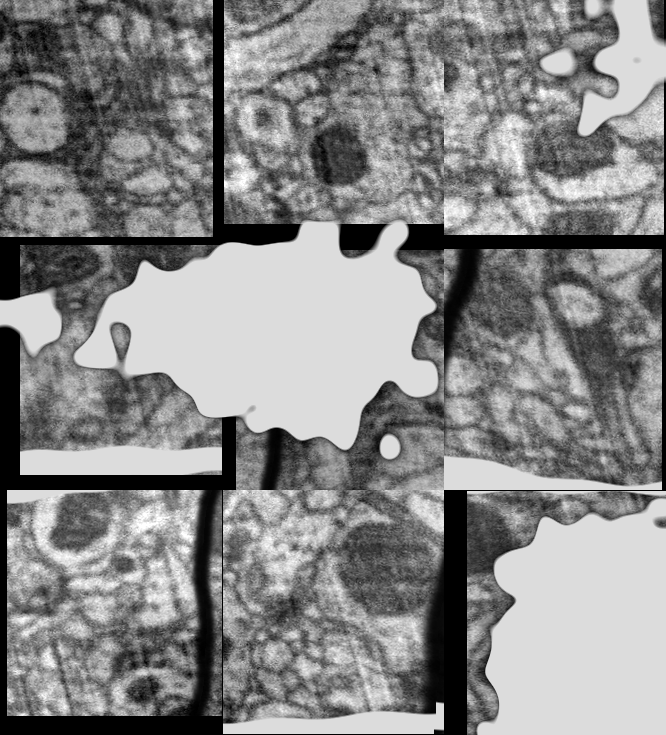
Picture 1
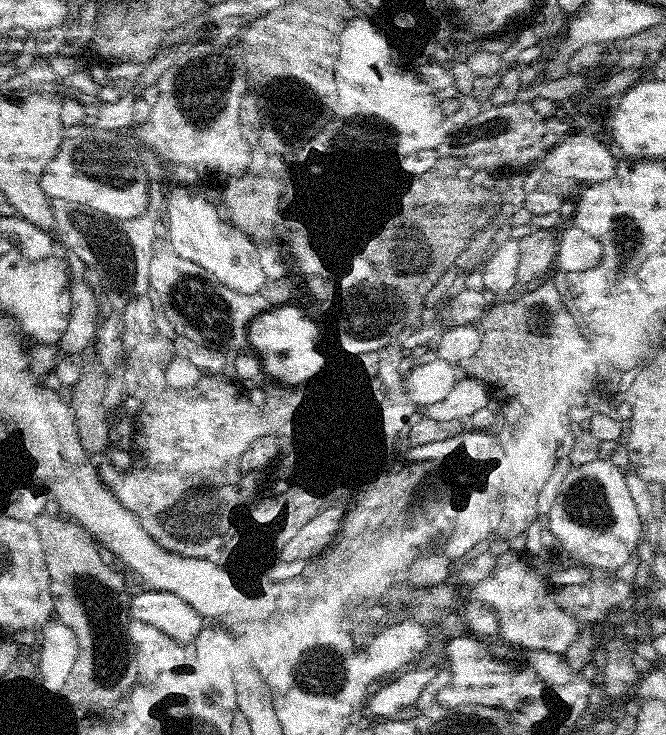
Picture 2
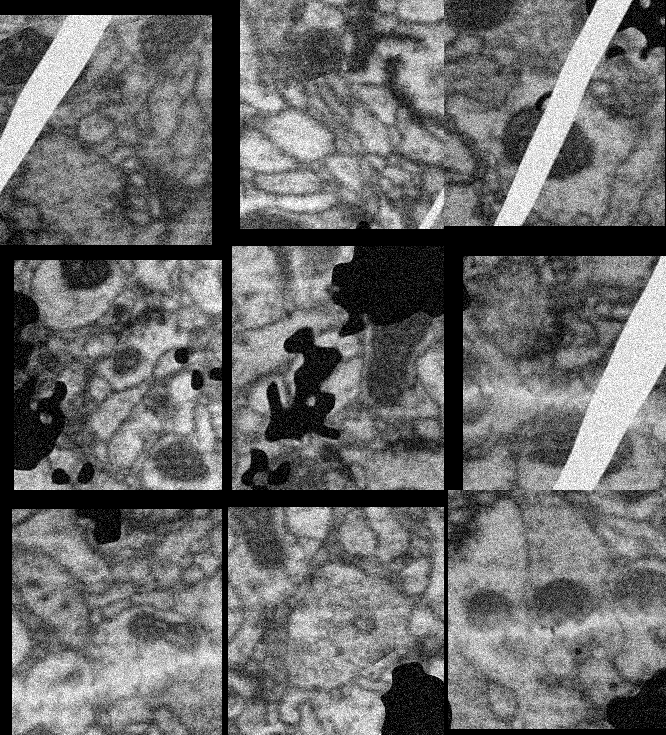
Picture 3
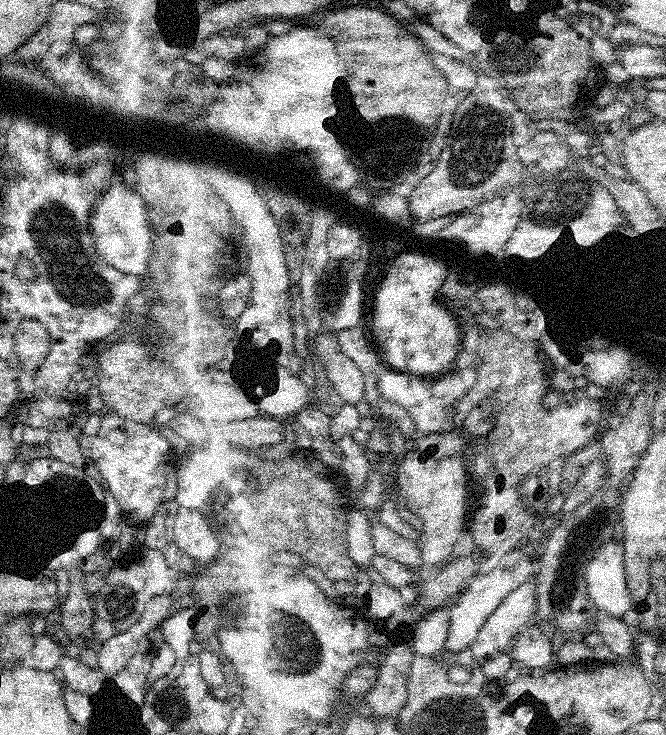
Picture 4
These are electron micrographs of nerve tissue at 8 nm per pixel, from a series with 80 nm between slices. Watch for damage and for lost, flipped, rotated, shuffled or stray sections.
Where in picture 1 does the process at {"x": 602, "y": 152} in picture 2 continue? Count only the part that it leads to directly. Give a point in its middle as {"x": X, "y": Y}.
{"x": 129, "y": 145}

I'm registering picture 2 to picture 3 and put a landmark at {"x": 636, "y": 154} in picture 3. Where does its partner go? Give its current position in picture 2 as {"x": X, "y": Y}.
{"x": 251, "y": 674}

